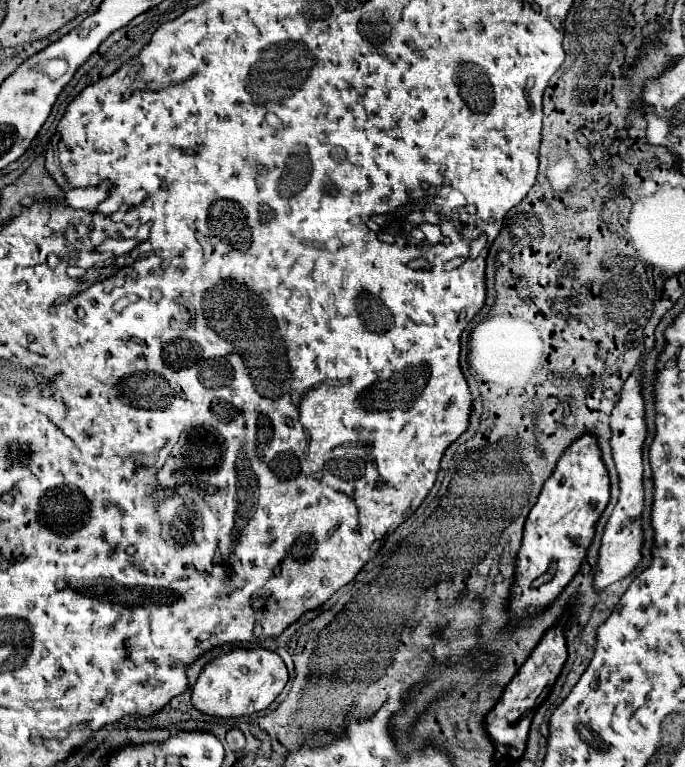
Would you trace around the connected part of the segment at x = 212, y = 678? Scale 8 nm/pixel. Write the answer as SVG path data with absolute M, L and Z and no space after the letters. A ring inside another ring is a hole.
M234 649L204 667L192 689L192 705L200 713L218 719L248 717L270 707L270 703L280 695L286 683L288 669L274 651Z

